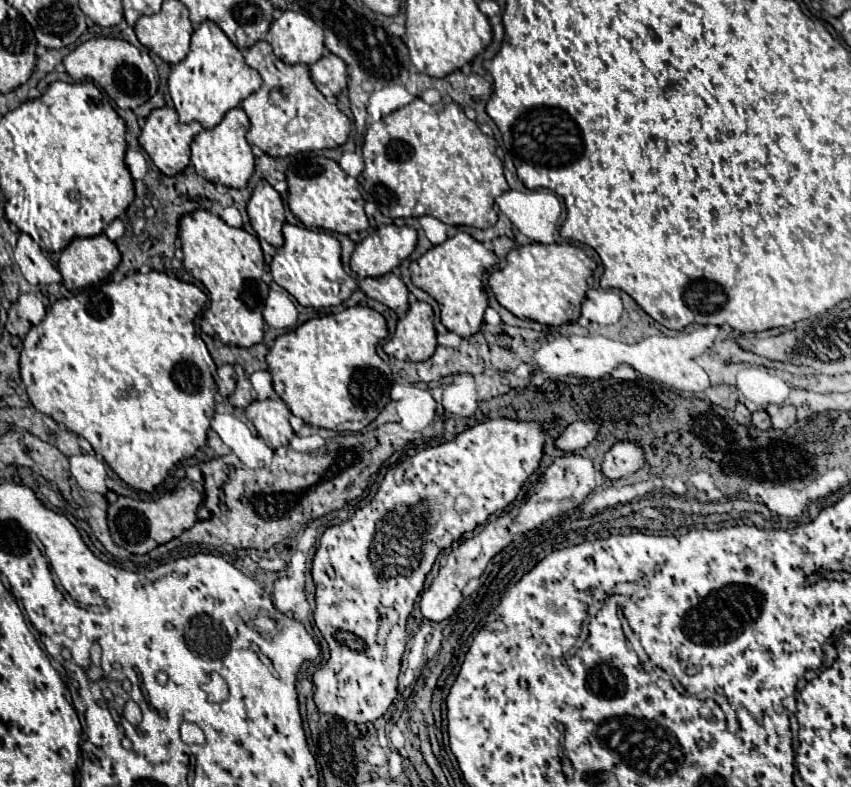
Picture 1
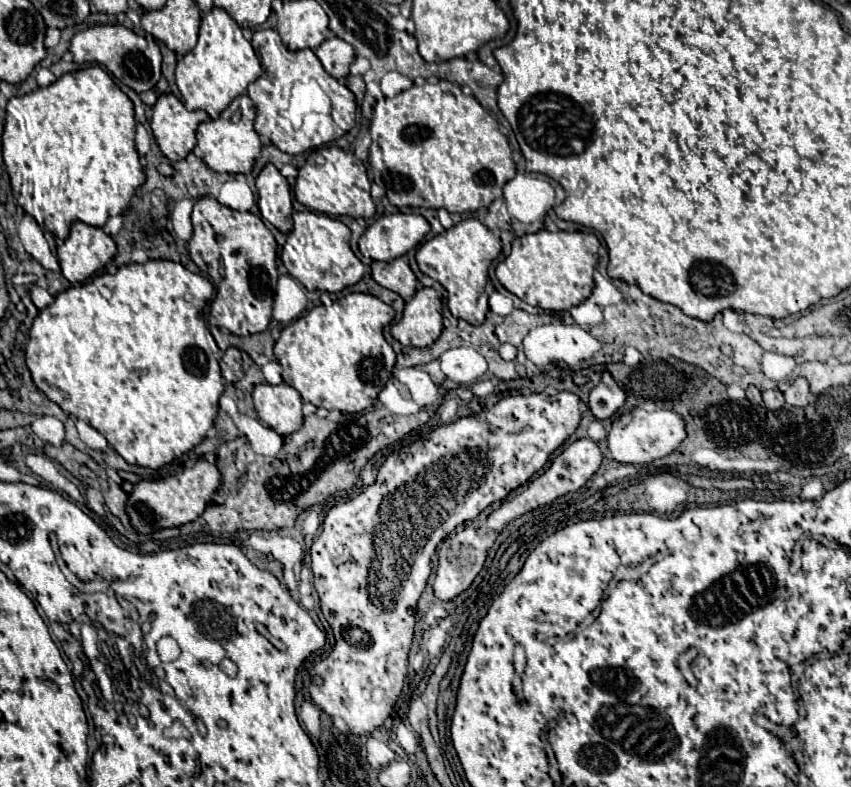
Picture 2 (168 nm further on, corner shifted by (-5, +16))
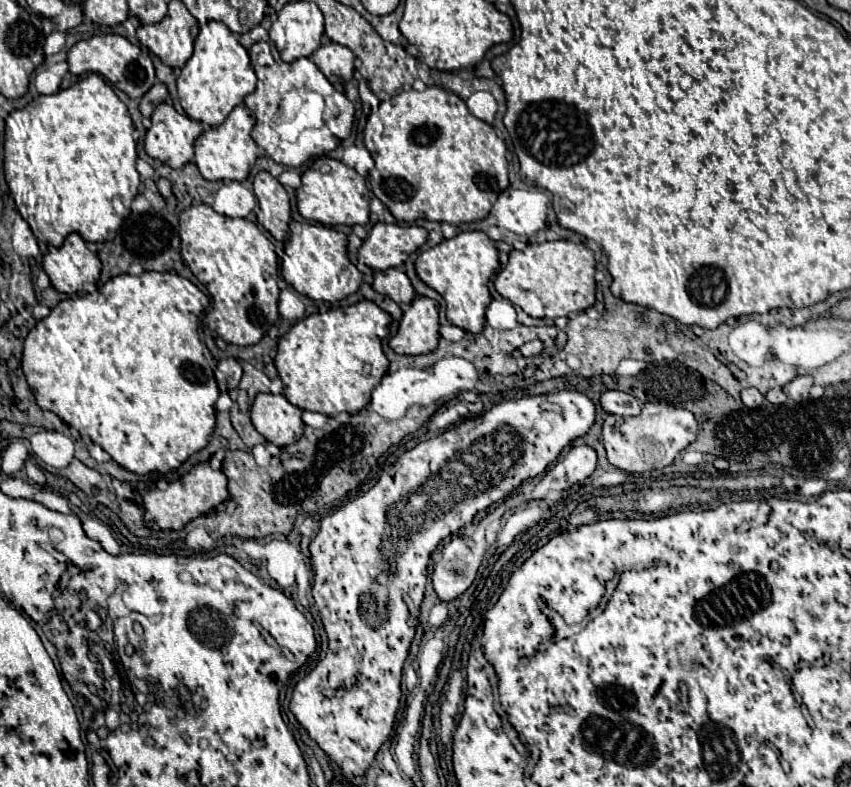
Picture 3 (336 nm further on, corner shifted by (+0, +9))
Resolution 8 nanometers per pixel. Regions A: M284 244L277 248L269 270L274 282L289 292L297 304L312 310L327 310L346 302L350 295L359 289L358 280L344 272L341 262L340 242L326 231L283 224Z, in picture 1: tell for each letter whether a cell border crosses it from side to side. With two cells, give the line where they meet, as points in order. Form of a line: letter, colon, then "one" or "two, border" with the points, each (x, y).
A: one

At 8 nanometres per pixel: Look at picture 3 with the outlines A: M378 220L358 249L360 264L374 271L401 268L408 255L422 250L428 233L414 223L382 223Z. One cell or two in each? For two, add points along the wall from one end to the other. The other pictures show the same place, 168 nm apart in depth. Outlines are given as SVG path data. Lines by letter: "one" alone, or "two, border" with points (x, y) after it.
A: one

